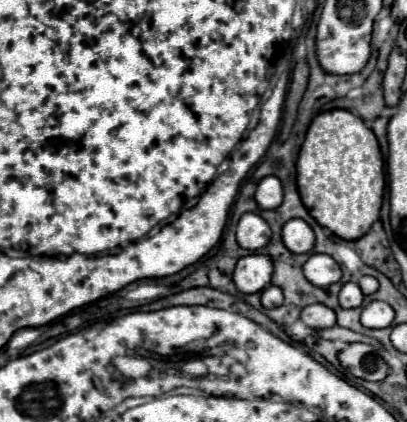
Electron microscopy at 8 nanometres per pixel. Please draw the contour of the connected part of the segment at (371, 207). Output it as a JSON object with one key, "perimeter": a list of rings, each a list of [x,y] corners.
{"perimeter":[[[346,109],[320,113],[308,127],[296,163],[296,183],[310,215],[346,241],[360,239],[380,217],[384,197],[384,161],[372,129]]]}

